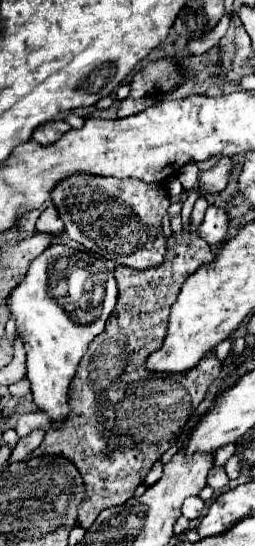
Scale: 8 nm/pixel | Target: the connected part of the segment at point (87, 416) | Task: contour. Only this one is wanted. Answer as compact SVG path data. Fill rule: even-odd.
M199 196L191 214L191 226L171 234L161 266L149 270L117 266L113 270L119 286L117 306L105 330L91 340L77 366L69 386L69 418L51 422L45 440L27 456L63 454L79 468L87 492L79 508L79 526L85 530L101 510L123 504L133 496L135 488L145 482L153 462L177 442L189 416L221 372L221 362L213 352L201 358L197 374L171 374L171 380L151 380L153 374L145 370L145 358L165 338L169 306L175 302L181 284L193 270L215 258L211 246L197 234L207 206L209 202Z

